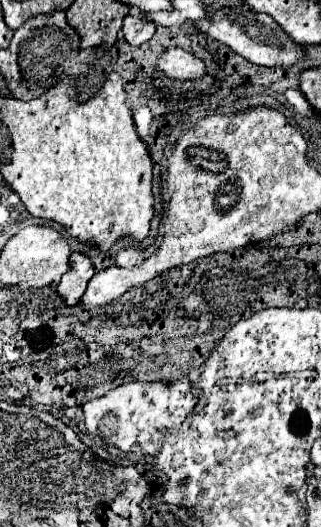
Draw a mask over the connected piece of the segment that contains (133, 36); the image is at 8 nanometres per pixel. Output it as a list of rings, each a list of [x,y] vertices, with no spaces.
[[[127,16],[123,20],[123,34],[125,34],[125,40],[133,46],[139,46],[143,42],[147,42],[153,34],[155,34],[157,26],[155,22],[151,20],[145,20],[145,18],[137,18],[137,16]]]

